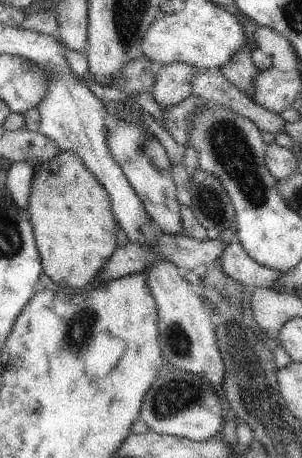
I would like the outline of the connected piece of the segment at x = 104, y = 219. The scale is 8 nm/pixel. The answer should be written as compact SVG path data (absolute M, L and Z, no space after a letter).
M60 149L34 170L27 211L43 274L58 286L92 288L98 271L121 243L110 195L83 160L67 149Z

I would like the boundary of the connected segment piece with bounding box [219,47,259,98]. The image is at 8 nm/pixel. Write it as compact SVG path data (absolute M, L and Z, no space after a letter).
M242 47L233 59L229 60L223 67L219 68L220 74L234 83L246 96L252 98L255 89L255 76L259 71L251 59L251 50L248 47Z

